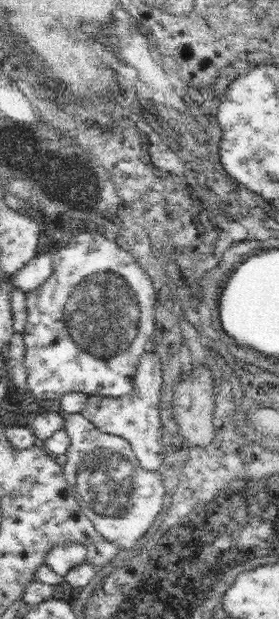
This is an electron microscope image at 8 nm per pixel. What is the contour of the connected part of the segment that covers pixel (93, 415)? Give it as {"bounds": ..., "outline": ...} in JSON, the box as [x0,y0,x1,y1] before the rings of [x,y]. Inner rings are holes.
{"bounds":[81,352,164,468],"outline":[[[153,352],[144,354],[135,374],[134,388],[130,394],[115,397],[90,395],[87,408],[81,413],[97,428],[128,441],[138,461],[146,468],[158,468],[162,464],[164,446],[161,443],[159,392],[162,386],[162,371],[159,356]]]}

